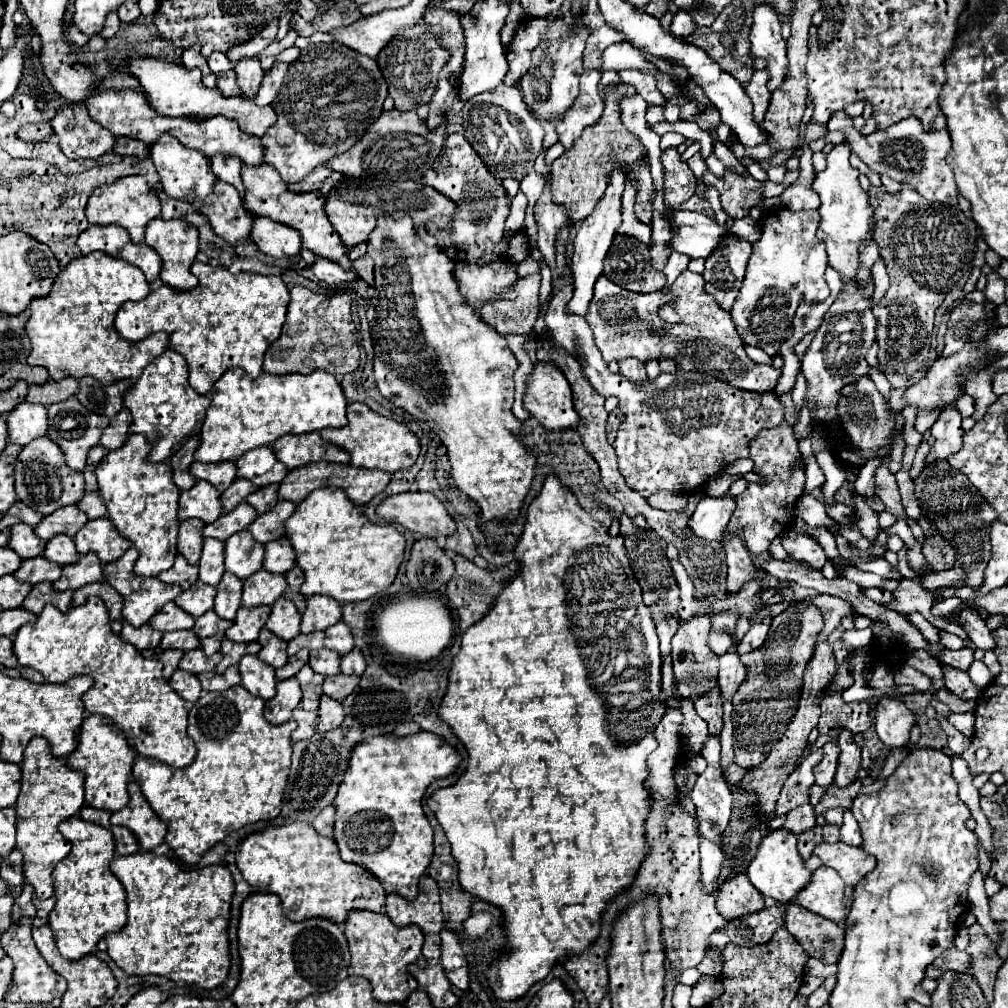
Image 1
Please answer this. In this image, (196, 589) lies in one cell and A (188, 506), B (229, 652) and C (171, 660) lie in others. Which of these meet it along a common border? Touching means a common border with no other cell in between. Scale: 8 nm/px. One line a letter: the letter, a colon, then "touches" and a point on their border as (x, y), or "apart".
A: apart
B: apart
C: apart

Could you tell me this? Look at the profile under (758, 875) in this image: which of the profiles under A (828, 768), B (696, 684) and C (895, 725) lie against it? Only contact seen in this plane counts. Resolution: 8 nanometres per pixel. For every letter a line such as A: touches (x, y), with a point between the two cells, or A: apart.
A: apart
B: apart
C: apart

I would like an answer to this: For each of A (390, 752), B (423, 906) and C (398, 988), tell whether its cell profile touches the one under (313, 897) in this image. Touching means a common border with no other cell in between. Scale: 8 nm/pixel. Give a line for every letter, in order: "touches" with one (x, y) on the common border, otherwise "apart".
A: touches (359, 865)
B: touches (384, 902)
C: touches (360, 909)

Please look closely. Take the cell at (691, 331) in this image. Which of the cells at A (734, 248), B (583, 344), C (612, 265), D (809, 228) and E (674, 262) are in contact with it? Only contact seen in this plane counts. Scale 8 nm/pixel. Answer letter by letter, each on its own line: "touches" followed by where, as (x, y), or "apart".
A: touches (713, 296)
B: touches (724, 382)
C: touches (627, 288)
D: touches (736, 329)
E: touches (675, 278)

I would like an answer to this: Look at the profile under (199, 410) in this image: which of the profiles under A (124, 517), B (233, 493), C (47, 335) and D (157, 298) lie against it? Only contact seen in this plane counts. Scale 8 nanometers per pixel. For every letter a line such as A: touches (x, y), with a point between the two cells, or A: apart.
A: touches (148, 449)
B: apart
C: touches (148, 363)
D: touches (187, 371)

